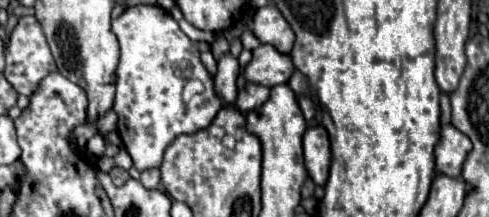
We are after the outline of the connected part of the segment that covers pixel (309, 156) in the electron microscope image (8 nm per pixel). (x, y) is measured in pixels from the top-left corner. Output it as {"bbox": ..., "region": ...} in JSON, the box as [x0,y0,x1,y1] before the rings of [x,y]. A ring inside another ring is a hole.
{"bbox":[304,126,330,186],"region":[[[324,126],[308,128],[304,134],[304,160],[306,170],[314,184],[324,186],[328,180],[328,168],[330,168],[330,140]]]}

